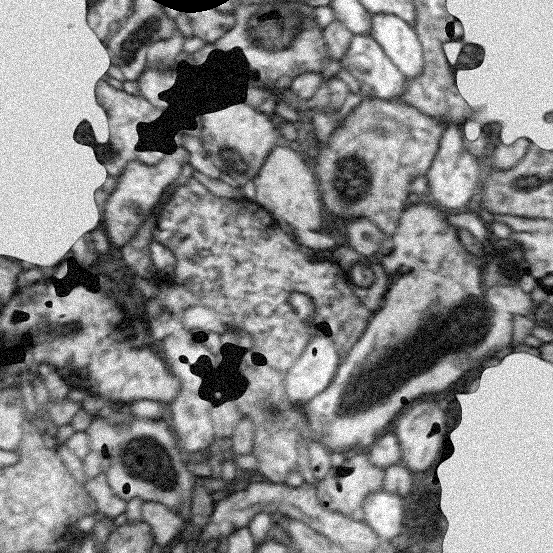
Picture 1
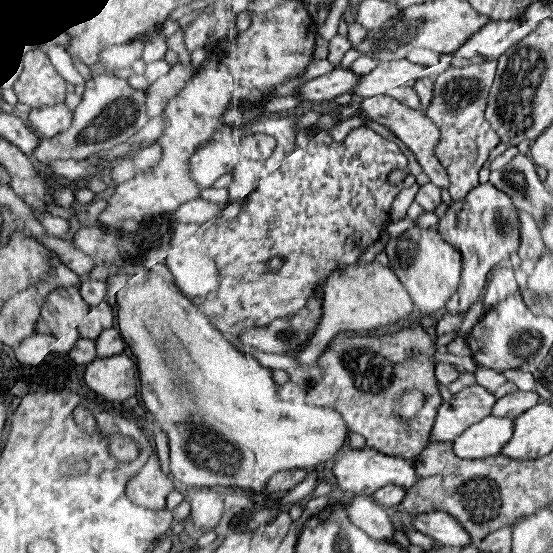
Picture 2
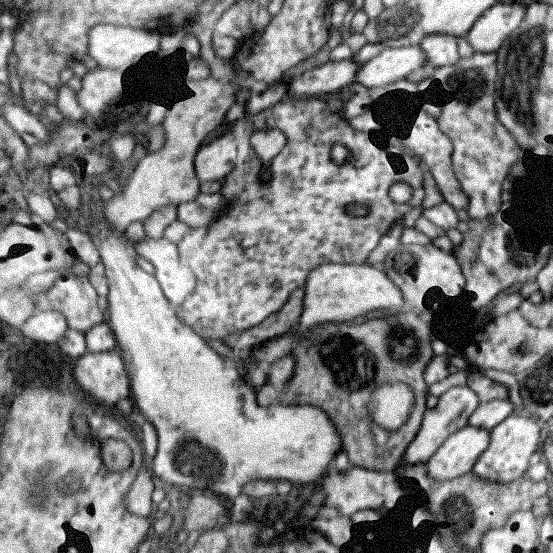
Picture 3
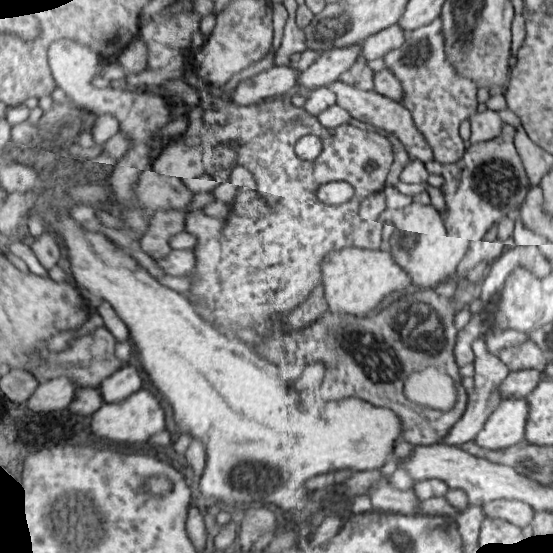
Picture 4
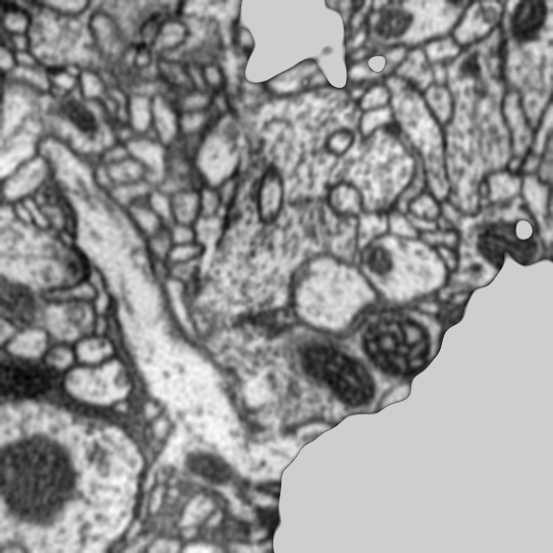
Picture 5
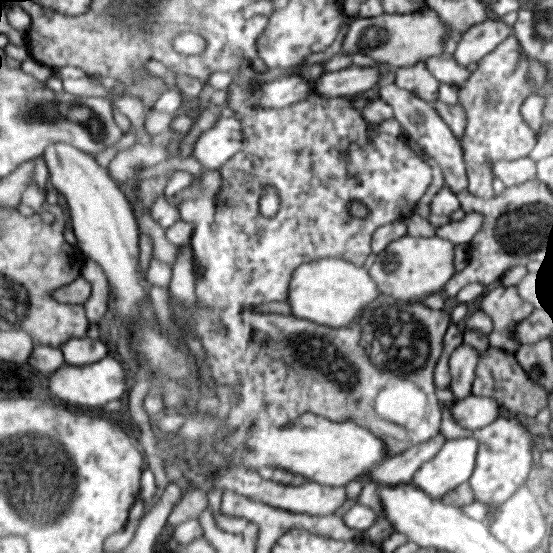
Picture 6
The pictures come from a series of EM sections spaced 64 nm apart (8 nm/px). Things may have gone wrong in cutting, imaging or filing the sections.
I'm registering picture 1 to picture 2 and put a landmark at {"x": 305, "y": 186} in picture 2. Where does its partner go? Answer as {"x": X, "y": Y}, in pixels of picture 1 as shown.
{"x": 223, "y": 281}

